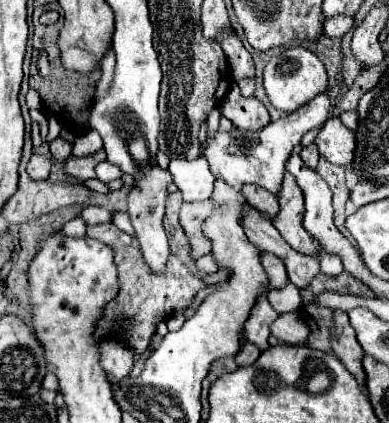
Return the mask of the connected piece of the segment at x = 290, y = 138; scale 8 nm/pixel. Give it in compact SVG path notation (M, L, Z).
M325 91L313 97L313 101L305 103L295 113L289 113L287 117L275 123L269 123L261 131L245 131L245 133L237 129L229 133L217 131L213 141L205 141L205 149L201 151L201 155L209 159L213 175L221 175L227 181L227 185L239 189L245 183L253 183L277 195L281 189L281 181L285 175L285 165L289 161L289 155L301 143L301 137L307 131L321 127L329 119L329 115L331 115L331 99L329 99L329 91Z

